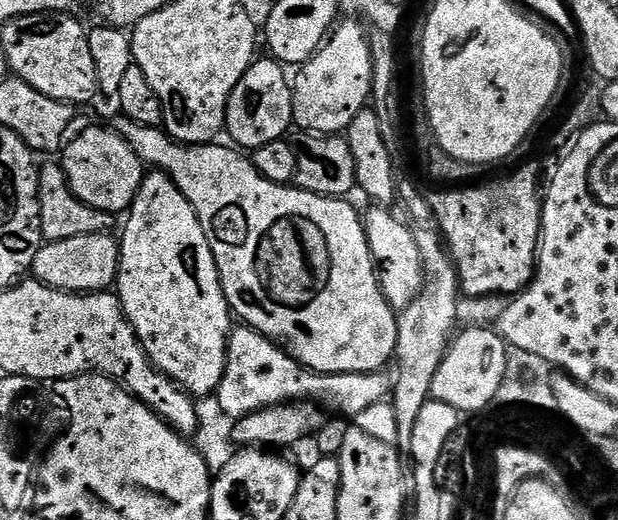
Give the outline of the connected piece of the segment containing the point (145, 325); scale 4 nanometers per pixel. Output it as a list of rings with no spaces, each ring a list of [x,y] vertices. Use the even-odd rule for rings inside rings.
[[[151,171],[144,176],[141,187],[135,196],[135,201],[126,214],[125,220],[127,220],[127,226],[123,229],[123,237],[121,236],[119,247],[117,296],[121,307],[125,311],[125,315],[129,319],[129,323],[133,327],[133,331],[137,335],[137,339],[142,343],[143,350],[146,351],[149,360],[155,364],[156,369],[169,379],[176,381],[192,397],[202,399],[202,397],[209,396],[210,393],[211,396],[218,394],[219,384],[225,375],[225,367],[227,366],[227,340],[231,337],[233,314],[231,312],[231,306],[227,303],[227,297],[223,294],[223,284],[219,278],[217,263],[213,259],[213,251],[209,247],[209,239],[201,227],[197,211],[189,203],[189,199],[185,199],[185,195],[173,183],[171,177],[167,176],[166,173]]]

